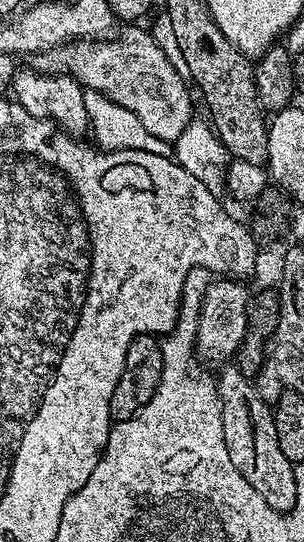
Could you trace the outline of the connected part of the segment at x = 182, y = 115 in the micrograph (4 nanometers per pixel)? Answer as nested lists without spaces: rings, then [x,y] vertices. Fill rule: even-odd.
[[[142,26],[123,27],[123,32],[117,33],[118,40],[71,42],[61,44],[58,48],[49,48],[47,52],[37,53],[33,57],[32,68],[36,72],[73,76],[83,89],[104,94],[104,98],[124,106],[124,110],[132,110],[132,114],[144,122],[144,130],[148,130],[148,134],[176,142],[196,116],[194,100],[190,97],[192,88],[183,73],[174,69],[170,61],[173,59],[160,50],[149,31],[145,27],[138,27]]]

